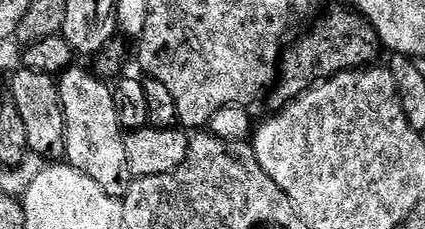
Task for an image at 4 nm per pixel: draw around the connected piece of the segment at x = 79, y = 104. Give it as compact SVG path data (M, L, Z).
M73 65L57 76L58 96L64 113L66 126L65 162L80 169L108 197L125 199L132 182L129 171L128 156L125 153L124 130L116 117L116 104L111 84L101 79L93 70Z

